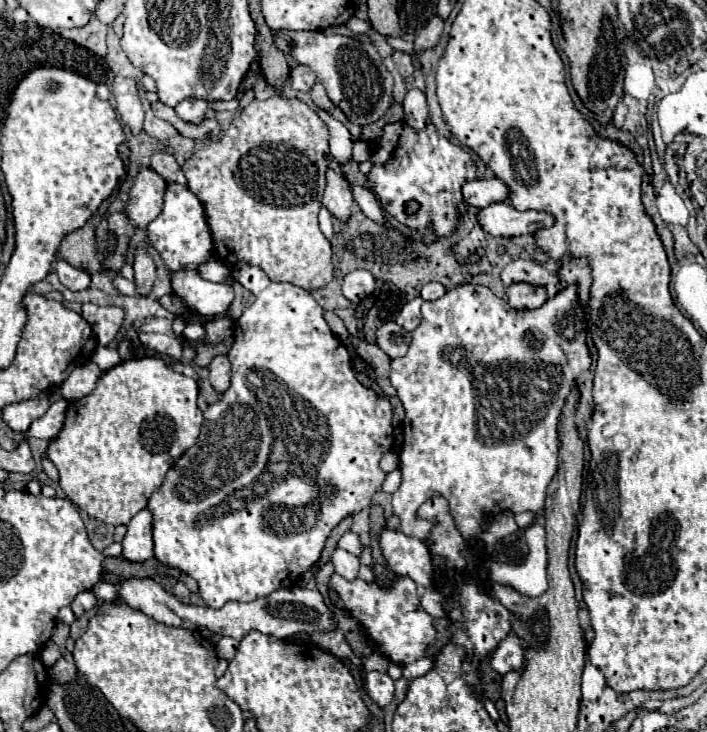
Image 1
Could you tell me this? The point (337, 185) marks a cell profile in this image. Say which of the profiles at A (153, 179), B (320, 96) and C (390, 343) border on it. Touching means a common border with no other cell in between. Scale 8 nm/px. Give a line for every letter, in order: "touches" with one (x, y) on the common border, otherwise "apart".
A: apart
B: apart
C: apart

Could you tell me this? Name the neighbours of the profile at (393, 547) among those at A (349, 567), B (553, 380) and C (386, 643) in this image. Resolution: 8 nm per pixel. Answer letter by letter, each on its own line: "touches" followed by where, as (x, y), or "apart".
A: apart
B: touches (412, 536)
C: touches (410, 579)

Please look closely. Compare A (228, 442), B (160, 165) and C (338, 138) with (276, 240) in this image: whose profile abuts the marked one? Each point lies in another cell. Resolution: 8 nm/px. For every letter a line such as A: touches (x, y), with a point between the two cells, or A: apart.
A: touches (268, 275)
B: touches (184, 175)
C: touches (327, 128)

